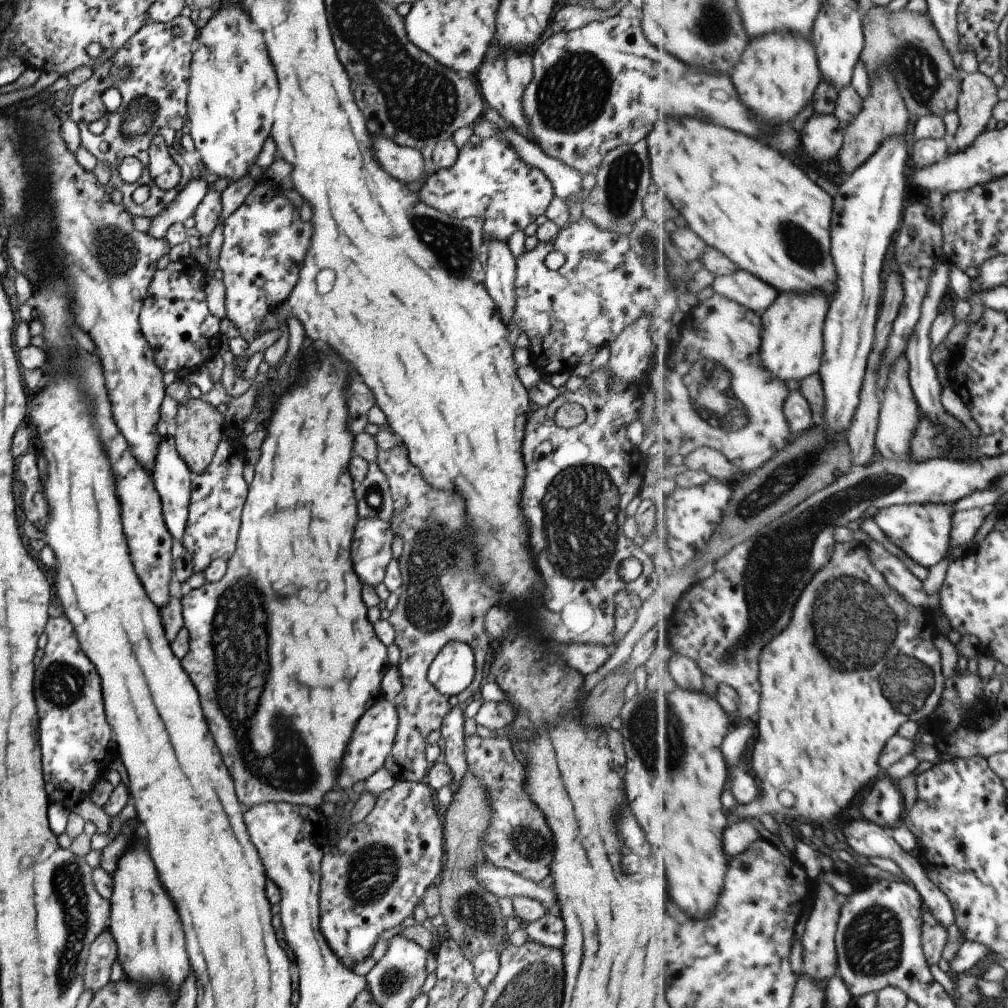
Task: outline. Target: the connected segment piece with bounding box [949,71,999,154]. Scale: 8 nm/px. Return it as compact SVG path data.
M979 71L976 74L965 75L957 112L961 120L961 125L957 136L949 138L950 154L969 149L969 146L971 146L973 142L976 142L977 138L987 131L989 120L994 118L994 109L997 107L997 104L999 104L997 89L997 86L993 84L993 80Z

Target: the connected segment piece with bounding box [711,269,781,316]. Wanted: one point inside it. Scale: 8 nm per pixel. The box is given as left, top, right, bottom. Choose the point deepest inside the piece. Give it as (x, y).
(746, 289)

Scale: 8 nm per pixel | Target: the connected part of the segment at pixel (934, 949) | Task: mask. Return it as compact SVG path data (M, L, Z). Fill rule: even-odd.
M926 904L924 906L924 927L921 928L921 944L923 944L923 954L928 964L939 964L943 958L943 948L947 944L947 930L935 919Z

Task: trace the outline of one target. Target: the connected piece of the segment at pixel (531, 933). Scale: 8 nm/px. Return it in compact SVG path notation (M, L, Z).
M547 912L542 918L522 926L531 941L560 950L563 942L563 922L559 913Z

